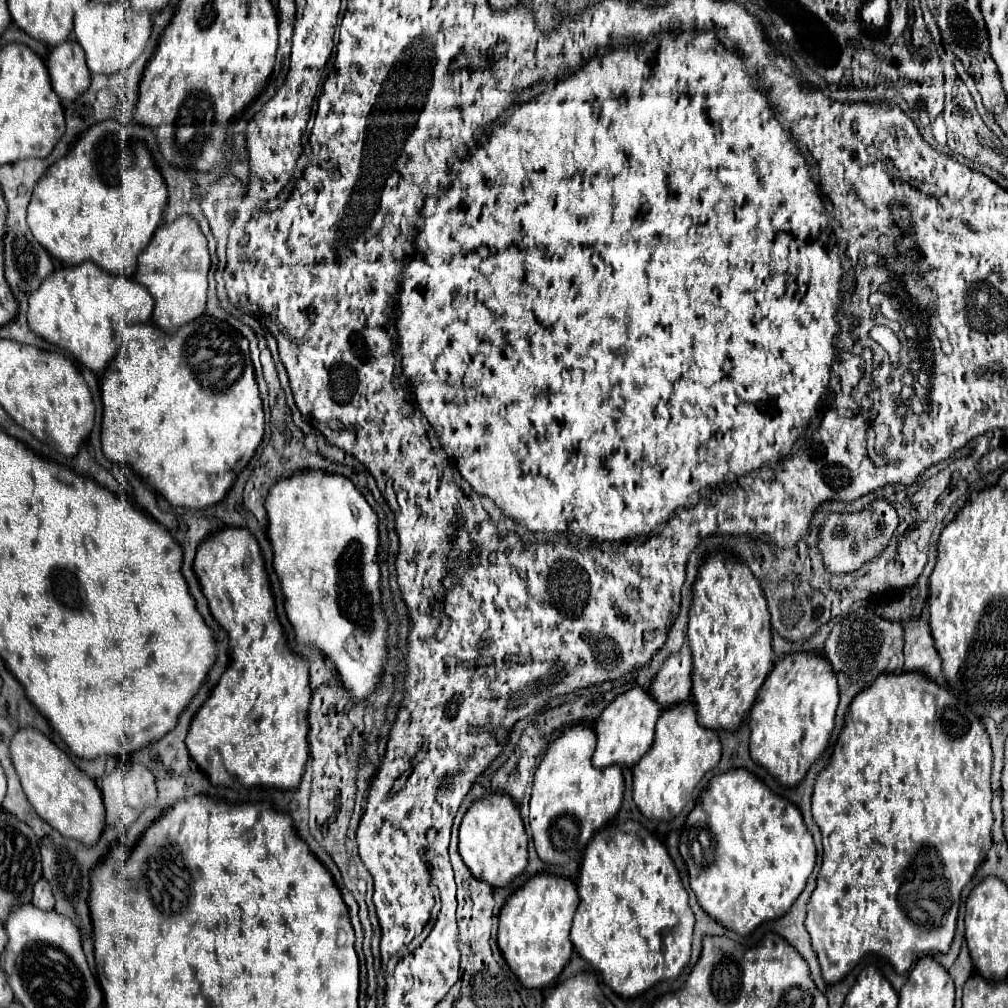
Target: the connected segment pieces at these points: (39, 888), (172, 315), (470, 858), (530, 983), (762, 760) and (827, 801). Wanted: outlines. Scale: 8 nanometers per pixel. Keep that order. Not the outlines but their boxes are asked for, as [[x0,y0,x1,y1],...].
[[33,879,55,911],[135,215,211,333],[459,793,527,887],[497,875,579,989],[751,653,839,785],[805,673,991,983]]

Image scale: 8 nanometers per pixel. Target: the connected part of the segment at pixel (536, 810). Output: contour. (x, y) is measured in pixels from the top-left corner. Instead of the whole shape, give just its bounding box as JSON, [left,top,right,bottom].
[529,725,625,865]

